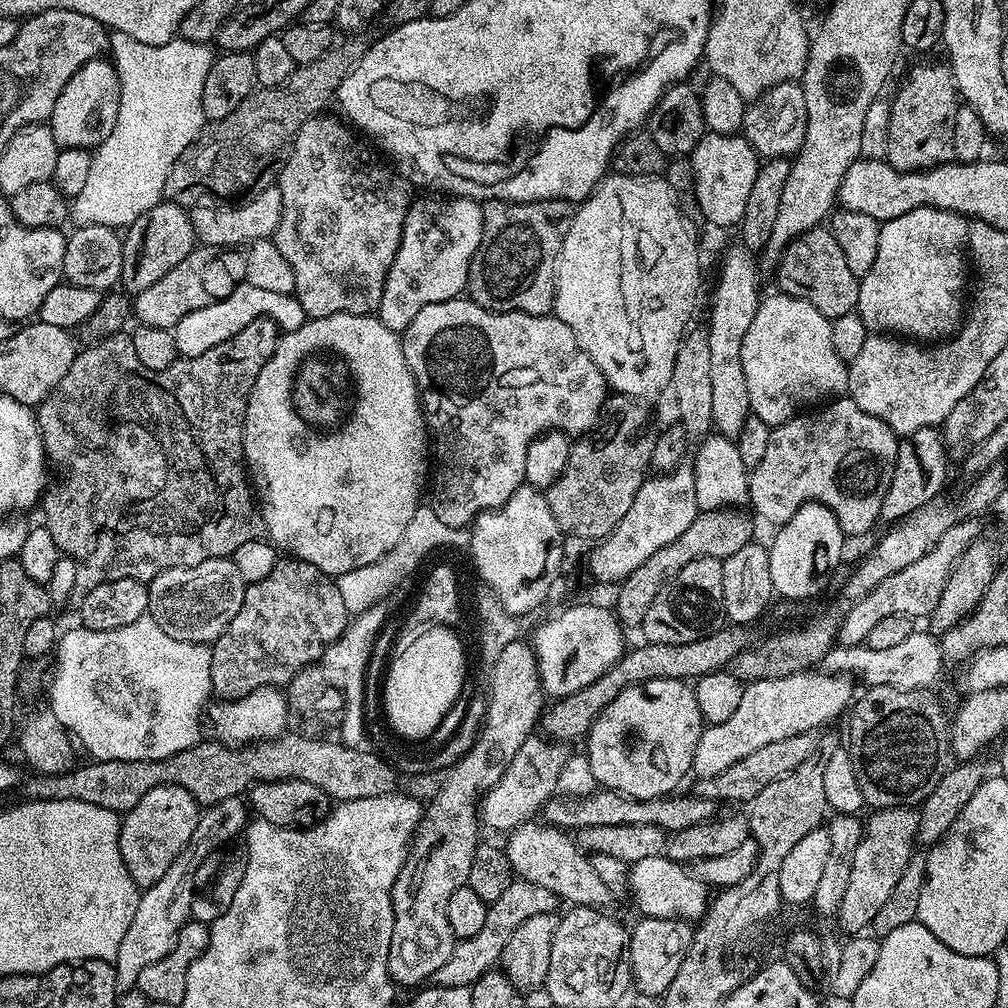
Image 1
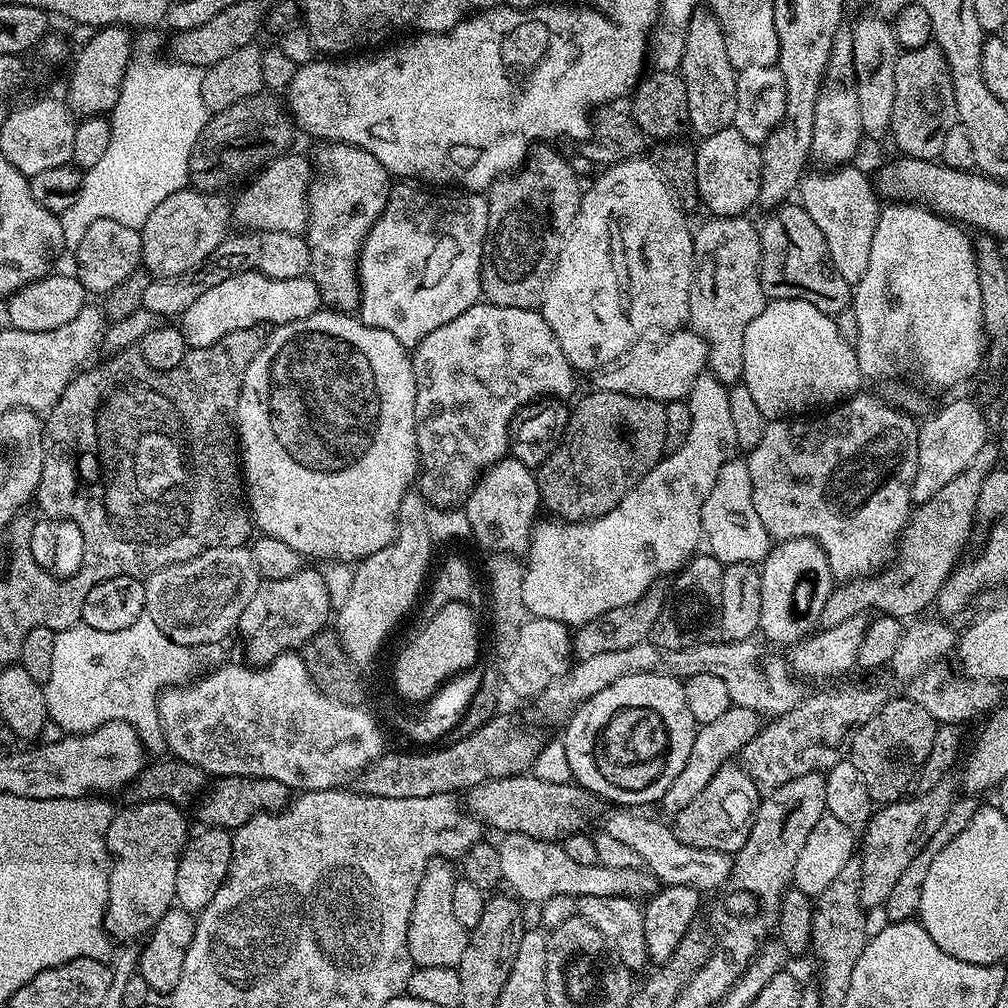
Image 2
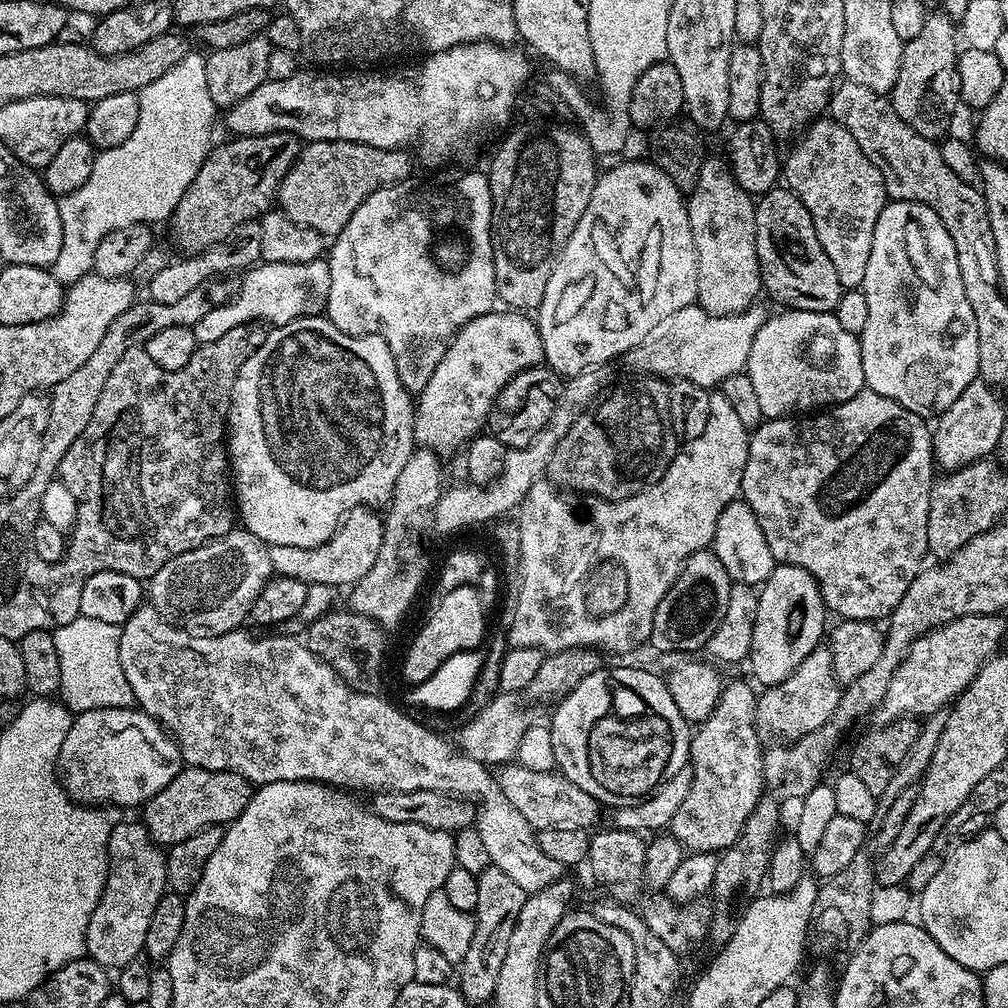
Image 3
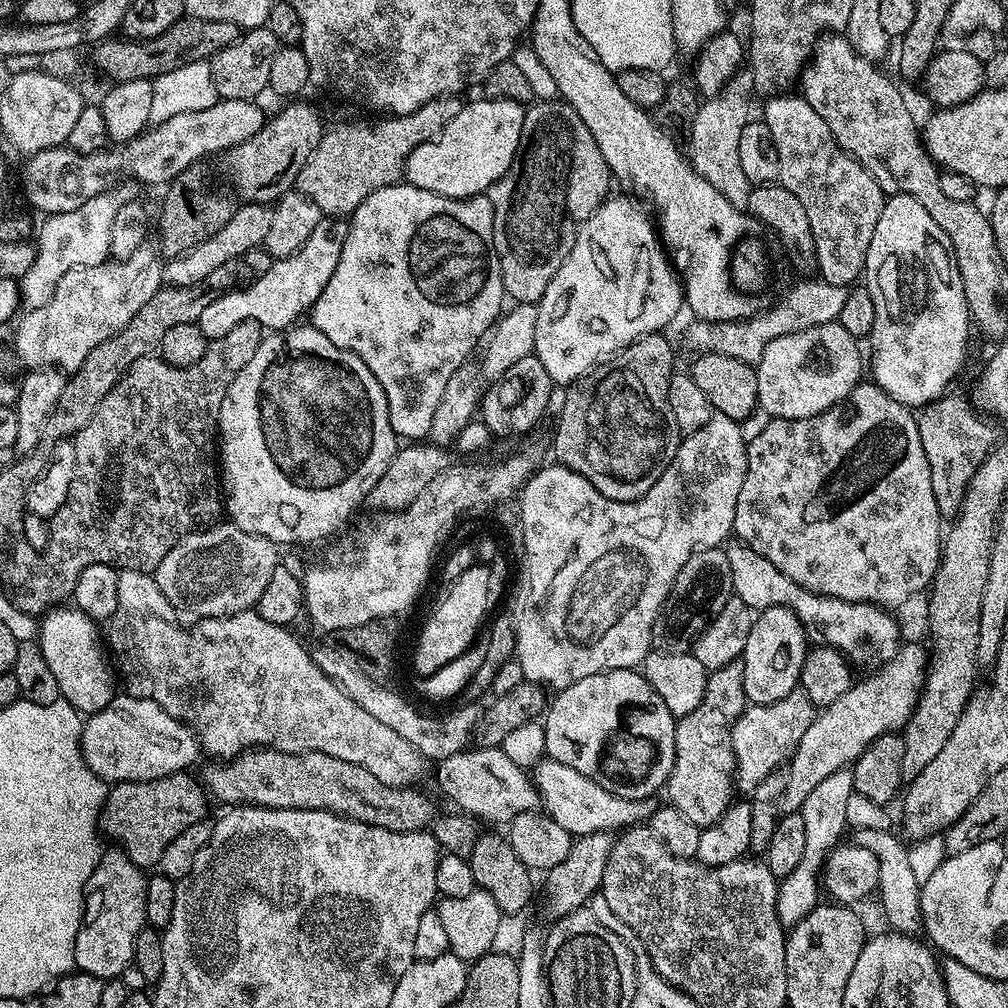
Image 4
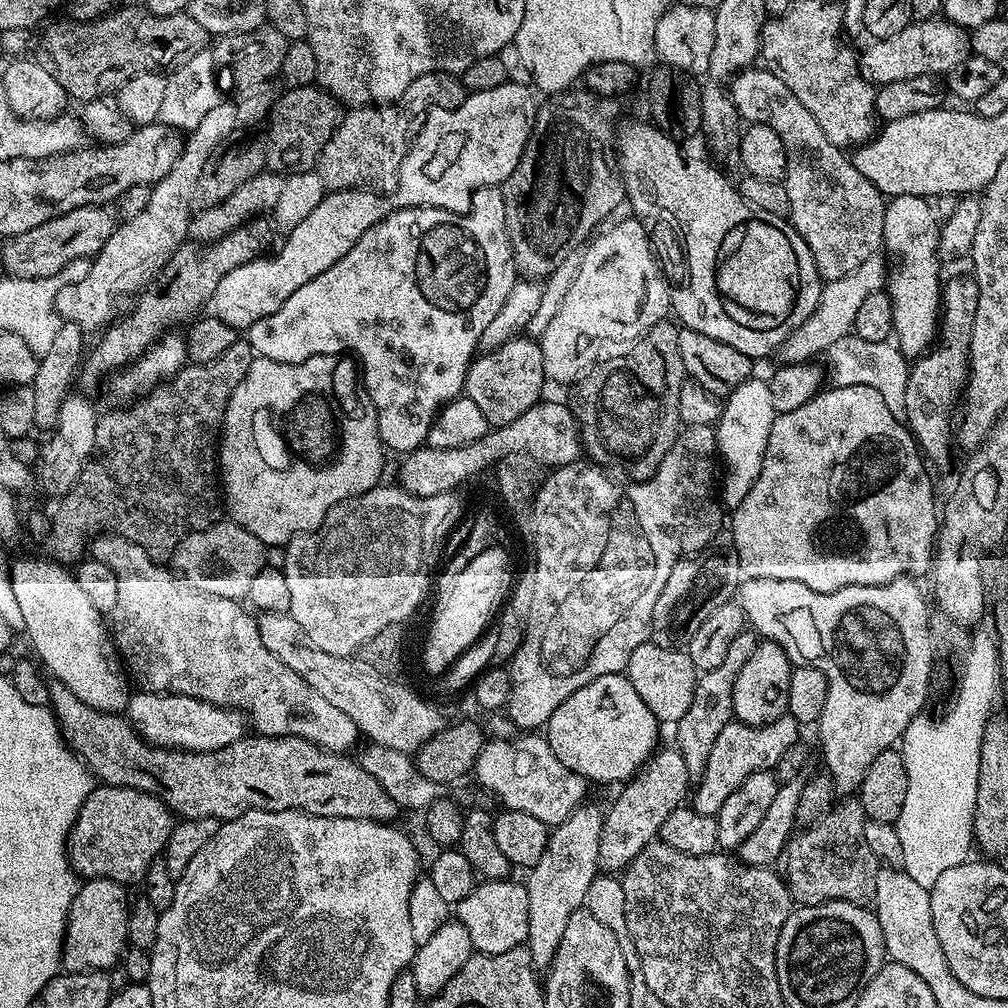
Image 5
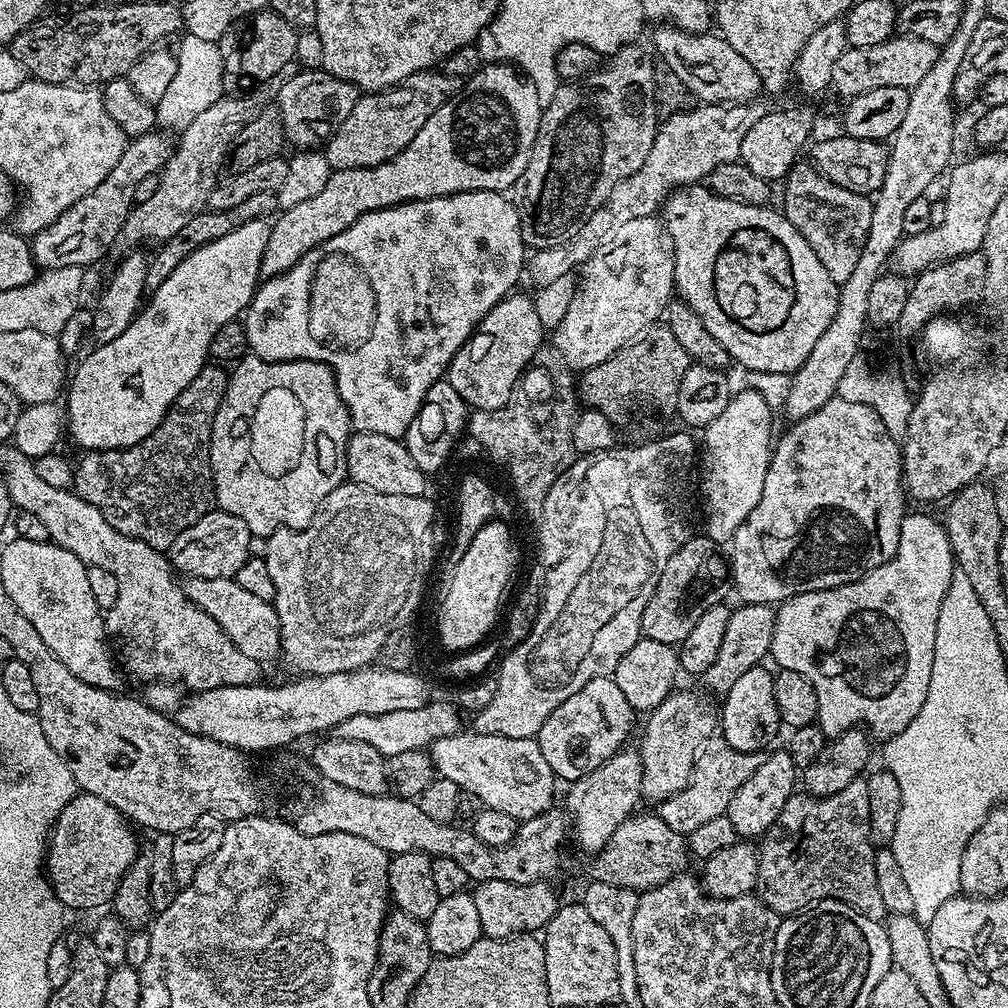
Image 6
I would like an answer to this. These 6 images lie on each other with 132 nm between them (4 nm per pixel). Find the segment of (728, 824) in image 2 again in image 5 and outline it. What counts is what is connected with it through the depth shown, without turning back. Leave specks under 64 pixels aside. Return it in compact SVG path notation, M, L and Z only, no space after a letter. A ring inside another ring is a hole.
M755 631L740 632L738 638L734 638L723 662L714 670L699 673L694 690L694 702L690 702L690 710L686 710L686 714L682 714L682 718L674 726L674 732L676 732L674 746L682 754L682 762L686 762L689 781L699 781L700 775L706 770L710 750L714 750L714 742L718 739L718 734L722 734L722 726L733 723L732 691L734 682L738 678L742 666L746 666L746 662L750 662L750 654L754 654L757 643L758 636Z

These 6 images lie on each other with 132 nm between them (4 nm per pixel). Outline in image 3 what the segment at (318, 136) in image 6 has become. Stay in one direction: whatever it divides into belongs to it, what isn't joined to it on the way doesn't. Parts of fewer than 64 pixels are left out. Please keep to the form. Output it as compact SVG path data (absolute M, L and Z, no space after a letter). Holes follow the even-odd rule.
M289 132L238 136L229 141L229 144L217 143L209 151L194 182L190 182L186 194L182 194L178 206L171 214L172 240L181 248L181 253L205 252L210 246L222 242L240 224L245 224L248 220L259 221L260 217L277 203L280 184L300 159L302 141L300 137Z

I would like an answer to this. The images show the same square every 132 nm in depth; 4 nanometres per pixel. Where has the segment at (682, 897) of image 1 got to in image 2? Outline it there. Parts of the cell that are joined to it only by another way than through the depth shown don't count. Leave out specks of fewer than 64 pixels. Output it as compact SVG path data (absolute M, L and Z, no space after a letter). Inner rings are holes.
M517 832L507 833L499 841L498 847L502 858L503 883L509 884L511 891L521 901L536 900L543 902L551 896L566 894L567 896L629 896L631 900L640 902L649 896L656 895L658 881L651 872L643 867L607 868L603 862L594 866L582 866L566 855L563 843L550 840L530 838Z

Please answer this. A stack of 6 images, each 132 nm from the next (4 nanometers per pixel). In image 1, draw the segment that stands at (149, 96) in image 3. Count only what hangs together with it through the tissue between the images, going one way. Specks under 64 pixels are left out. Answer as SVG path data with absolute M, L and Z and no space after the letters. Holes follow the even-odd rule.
M121 32L109 35L108 48L120 79L118 118L114 122L114 130L110 130L110 138L106 138L106 142L92 152L90 175L82 194L71 201L70 220L76 226L101 224L120 230L133 224L142 214L146 214L146 210L161 203L168 172L178 157L190 145L197 143L203 133L206 121L202 110L202 86L206 83L206 74L210 74L214 52L208 44L183 38L171 40L162 46L146 46L146 42L138 42Z

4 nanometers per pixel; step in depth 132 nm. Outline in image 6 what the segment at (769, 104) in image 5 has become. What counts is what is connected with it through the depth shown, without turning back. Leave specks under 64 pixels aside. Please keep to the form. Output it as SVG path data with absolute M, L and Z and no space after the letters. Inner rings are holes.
M660 26L657 29L652 36L652 44L656 47L658 60L660 55L659 63L674 70L674 74L686 82L697 101L704 104L745 104L761 95L762 87L754 66L750 66L750 62L746 62L746 58L742 58L742 54L738 54L738 50L734 50L734 46L730 46L723 36L708 32L687 32L671 26ZM798 162L783 181L784 205L782 211L794 230L806 238L810 250L818 254L818 262L826 266L826 274L834 278L836 285L841 286L850 278L862 246L870 234L870 214L873 201L865 193L851 192L817 172L808 162Z

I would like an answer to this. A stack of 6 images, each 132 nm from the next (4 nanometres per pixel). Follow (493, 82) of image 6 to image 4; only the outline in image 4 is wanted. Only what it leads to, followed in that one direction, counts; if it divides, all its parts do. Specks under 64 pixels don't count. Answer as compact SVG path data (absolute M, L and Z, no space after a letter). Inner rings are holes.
M480 98L473 104L465 103L462 114L443 128L436 139L422 142L410 154L404 167L407 183L455 200L485 195L514 162L525 111L525 105L518 101ZM321 218L318 226L314 226L314 234L294 254L281 260L273 259L270 270L262 274L248 288L237 288L228 292L218 302L210 302L206 310L202 310L199 326L202 334L209 341L222 338L229 330L234 330L238 322L253 320L265 330L287 330L297 323L300 315L311 313L314 302L318 302L318 294L326 290L326 282L330 282L330 274L334 274L334 266L338 266L338 258L342 258L342 246L346 242L348 220L344 218Z

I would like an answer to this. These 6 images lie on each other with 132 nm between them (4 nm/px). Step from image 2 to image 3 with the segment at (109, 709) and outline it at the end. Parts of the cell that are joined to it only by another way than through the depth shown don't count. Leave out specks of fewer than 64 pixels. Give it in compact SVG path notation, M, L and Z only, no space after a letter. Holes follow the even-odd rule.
M79 615L74 622L66 622L66 626L55 629L52 637L54 646L58 646L62 670L58 696L69 712L79 714L99 708L133 707L130 682L126 682L126 674L122 674L122 662L118 658L120 628L117 625Z

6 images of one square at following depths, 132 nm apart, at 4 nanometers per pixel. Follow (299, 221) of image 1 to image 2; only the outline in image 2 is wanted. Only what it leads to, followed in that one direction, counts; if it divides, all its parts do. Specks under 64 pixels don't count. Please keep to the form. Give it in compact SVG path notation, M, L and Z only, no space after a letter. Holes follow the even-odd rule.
M324 142L319 147L314 158L318 174L308 185L308 270L318 286L321 305L352 314L360 307L360 251L394 184L382 162L358 146Z

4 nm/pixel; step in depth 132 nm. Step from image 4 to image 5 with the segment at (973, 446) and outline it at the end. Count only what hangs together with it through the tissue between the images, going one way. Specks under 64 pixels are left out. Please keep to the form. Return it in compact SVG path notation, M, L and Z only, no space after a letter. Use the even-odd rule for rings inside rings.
M971 274L956 276L943 285L940 294L938 335L923 356L915 357L908 369L906 404L903 423L927 461L944 468L954 449L952 407L957 407L958 394L968 382L970 334L974 330L974 314L978 314L978 282ZM952 416L952 417L951 417Z

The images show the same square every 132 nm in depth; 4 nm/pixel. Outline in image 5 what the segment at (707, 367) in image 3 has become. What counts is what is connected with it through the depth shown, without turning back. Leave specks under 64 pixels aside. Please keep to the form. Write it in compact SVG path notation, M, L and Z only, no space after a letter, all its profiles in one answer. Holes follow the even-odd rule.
M877 254L866 258L866 262L862 262L862 266L850 270L850 274L845 274L843 278L837 280L829 280L820 289L820 301L814 310L814 314L810 314L810 318L806 318L806 322L802 322L802 326L797 332L791 332L784 343L776 349L775 359L780 359L781 365L787 364L803 364L811 361L811 356L818 357L824 354L830 346L838 338L849 335L854 317L858 315L858 309L862 307L862 302L869 294L881 291L886 284L886 267L884 268L883 255Z

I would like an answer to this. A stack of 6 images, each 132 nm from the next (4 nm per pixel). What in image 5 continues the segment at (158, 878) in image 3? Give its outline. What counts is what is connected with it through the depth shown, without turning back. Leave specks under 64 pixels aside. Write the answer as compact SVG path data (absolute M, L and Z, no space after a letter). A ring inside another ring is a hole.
M85 879L76 892L68 911L68 926L64 929L62 968L70 972L102 972L121 963L129 947L126 922L130 907L129 889L116 880Z

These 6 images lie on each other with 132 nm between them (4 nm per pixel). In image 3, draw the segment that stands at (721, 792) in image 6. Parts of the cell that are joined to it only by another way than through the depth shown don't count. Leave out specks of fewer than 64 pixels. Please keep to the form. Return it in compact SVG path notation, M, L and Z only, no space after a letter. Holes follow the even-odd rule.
M826 646L814 649L786 678L786 682L764 688L756 698L756 733L764 742L791 742L818 730L838 710L842 685L836 679L832 655Z

